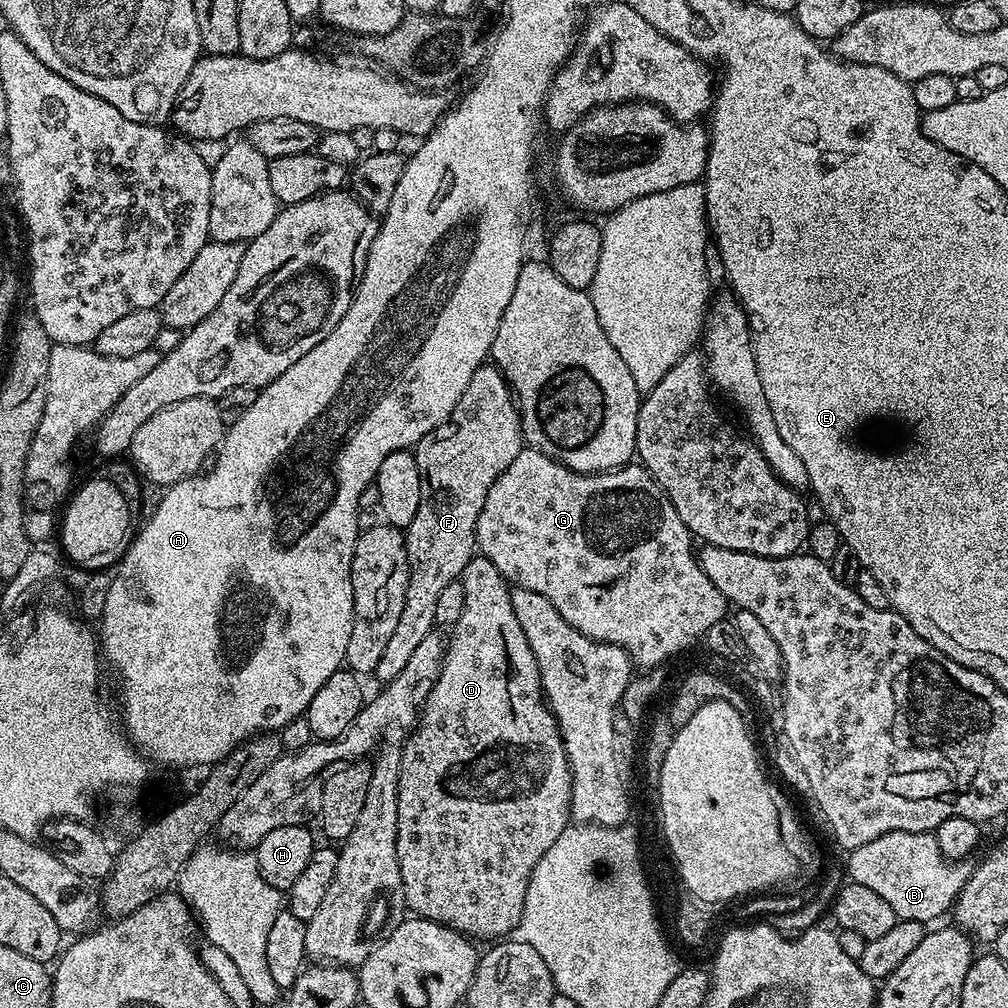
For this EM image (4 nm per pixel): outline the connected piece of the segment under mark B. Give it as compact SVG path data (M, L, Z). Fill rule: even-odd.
M932 832L882 834L874 842L851 849L847 856L846 876L851 883L867 886L886 898L897 920L917 920L925 925L955 905L956 896L973 870L967 859L947 860Z

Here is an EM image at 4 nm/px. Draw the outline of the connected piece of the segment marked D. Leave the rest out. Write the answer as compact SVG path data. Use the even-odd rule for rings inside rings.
M476 554L470 562L466 562L459 582L465 594L461 617L450 628L452 637L447 637L440 673L424 699L420 719L416 721L416 727L411 729L409 735L412 737L403 741L402 770L398 782L398 870L402 874L404 907L413 917L444 924L447 928L462 932L477 941L496 942L501 938L511 937L519 929L522 906L526 906L526 886L530 886L530 874L534 874L534 866L542 862L542 854L546 854L546 850L550 850L550 846L554 846L565 828L569 827L572 775L568 769L560 727L554 714L548 709L540 687L540 671L534 658L534 650L530 650L530 642L526 642L526 634L522 634L522 626L514 614L512 588L508 581L500 573L498 566L494 566L494 562Z

